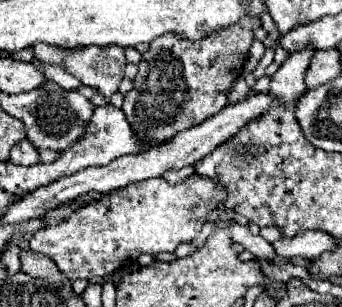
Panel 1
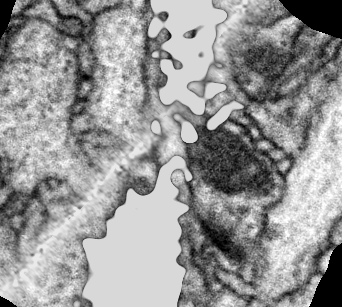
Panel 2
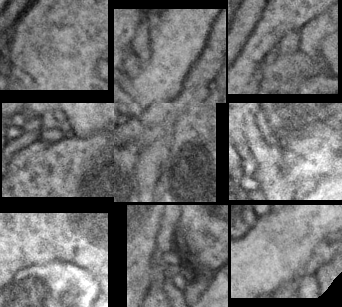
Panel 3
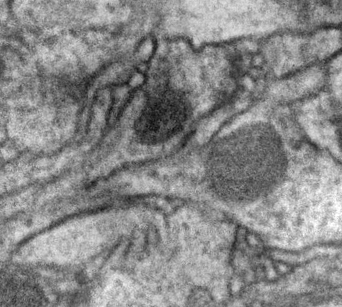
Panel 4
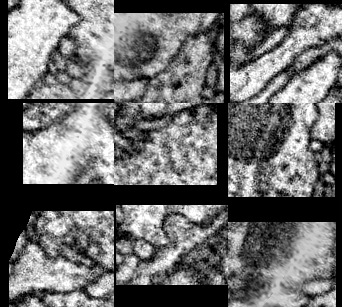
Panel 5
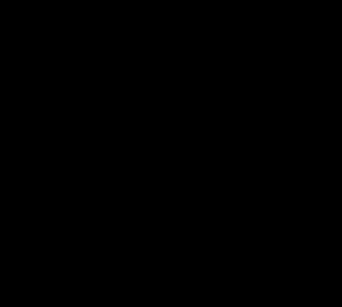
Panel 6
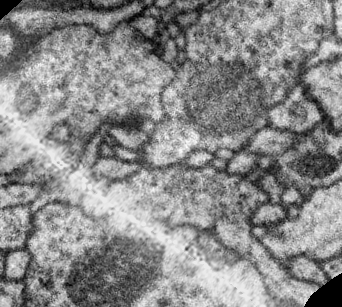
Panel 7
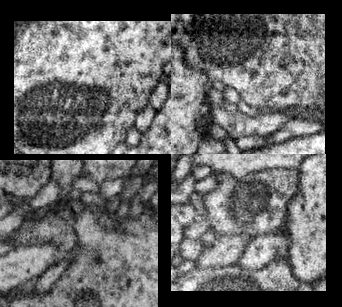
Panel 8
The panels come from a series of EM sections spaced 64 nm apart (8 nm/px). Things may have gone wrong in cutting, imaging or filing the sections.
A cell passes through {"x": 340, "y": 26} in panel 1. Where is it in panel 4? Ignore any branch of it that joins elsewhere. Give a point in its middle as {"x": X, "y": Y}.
{"x": 284, "y": 54}

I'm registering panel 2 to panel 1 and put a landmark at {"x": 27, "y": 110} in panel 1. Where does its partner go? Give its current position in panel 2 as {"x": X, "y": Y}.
{"x": 276, "y": 36}

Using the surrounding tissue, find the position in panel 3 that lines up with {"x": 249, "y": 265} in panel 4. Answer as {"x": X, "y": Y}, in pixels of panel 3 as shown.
{"x": 41, "y": 112}

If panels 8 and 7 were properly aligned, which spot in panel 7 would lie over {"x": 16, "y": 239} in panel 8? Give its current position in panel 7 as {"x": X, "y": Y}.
{"x": 5, "y": 182}

